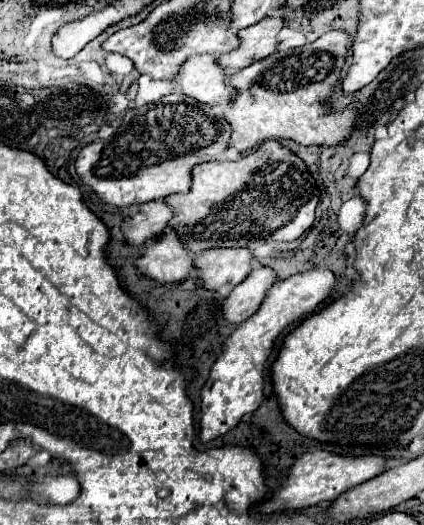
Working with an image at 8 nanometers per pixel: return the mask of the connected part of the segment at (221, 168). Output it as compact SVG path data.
M265 141L255 153L239 161L211 161L201 163L193 169L193 187L187 193L177 193L165 199L175 207L177 215L171 219L173 229L193 255L215 247L251 247L269 241L293 241L301 237L315 221L315 211L321 201L321 191L307 167L307 163L297 157L291 149L279 141Z

